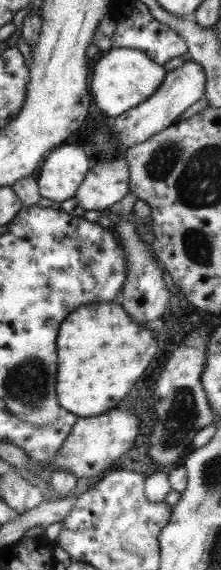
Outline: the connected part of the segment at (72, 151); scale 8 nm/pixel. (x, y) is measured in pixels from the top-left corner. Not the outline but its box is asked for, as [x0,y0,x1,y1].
[36,146,91,203]

